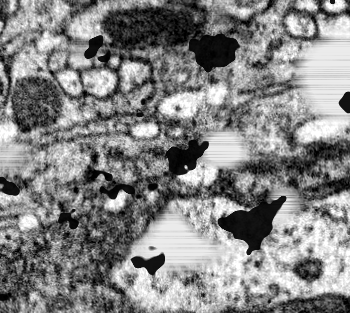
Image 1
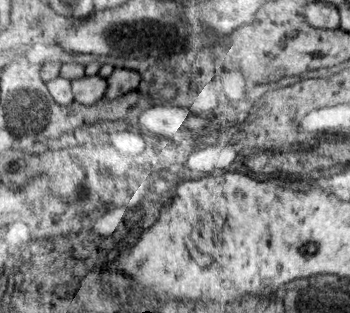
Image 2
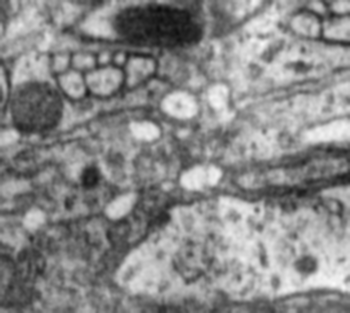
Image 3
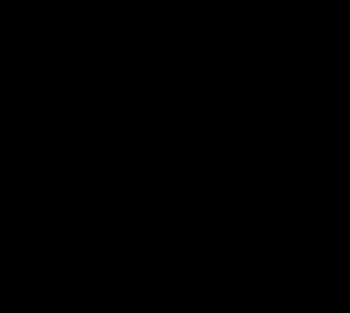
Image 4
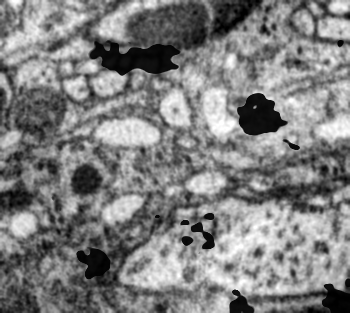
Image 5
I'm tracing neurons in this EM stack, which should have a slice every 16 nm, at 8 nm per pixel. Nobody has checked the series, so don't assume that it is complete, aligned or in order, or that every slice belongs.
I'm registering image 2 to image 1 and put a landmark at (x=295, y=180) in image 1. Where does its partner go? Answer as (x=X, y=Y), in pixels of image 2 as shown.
(x=302, y=162)

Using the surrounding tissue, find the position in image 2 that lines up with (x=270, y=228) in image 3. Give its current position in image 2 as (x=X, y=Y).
(x=278, y=212)

